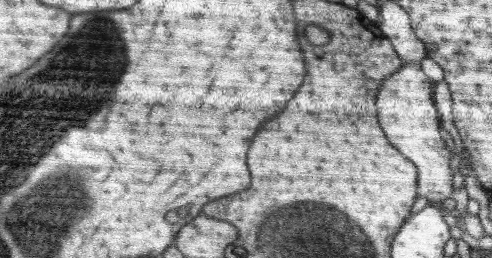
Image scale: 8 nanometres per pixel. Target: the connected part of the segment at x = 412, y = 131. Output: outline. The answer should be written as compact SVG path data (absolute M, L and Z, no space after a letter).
M403 62L400 70L385 78L377 94L377 100L378 118L382 118L382 130L386 130L386 134L390 134L390 142L394 142L394 146L398 146L398 150L402 150L402 154L406 154L406 158L410 158L418 166L418 196L427 198L437 205L448 200L452 196L452 172L448 166L450 150L440 138L440 120L432 100L432 80L429 75L421 69L420 63Z

